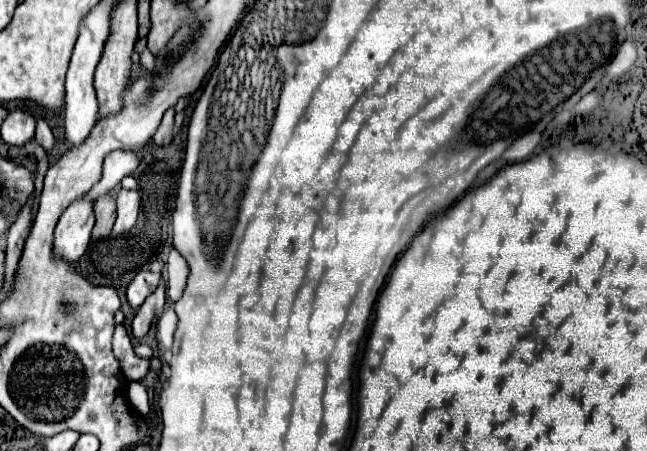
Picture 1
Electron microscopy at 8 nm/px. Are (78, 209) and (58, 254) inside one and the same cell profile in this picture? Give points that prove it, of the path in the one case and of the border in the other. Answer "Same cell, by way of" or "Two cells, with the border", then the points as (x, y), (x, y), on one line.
Same cell, by way of (69, 232)

